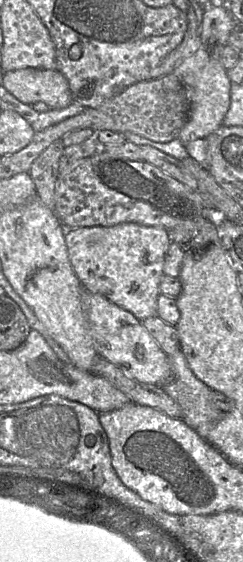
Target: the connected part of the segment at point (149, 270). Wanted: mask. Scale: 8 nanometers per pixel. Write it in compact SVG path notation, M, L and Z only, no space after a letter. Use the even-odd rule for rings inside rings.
M122 223L112 227L64 229L64 234L70 263L86 291L104 296L110 302L132 313L141 322L157 315L157 299L160 295L160 281L164 275L164 259L171 243L164 228Z

